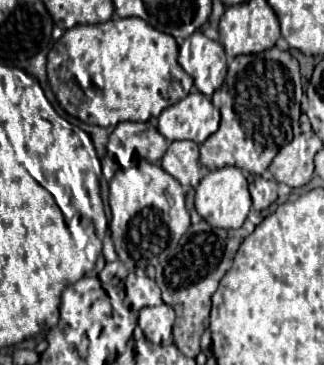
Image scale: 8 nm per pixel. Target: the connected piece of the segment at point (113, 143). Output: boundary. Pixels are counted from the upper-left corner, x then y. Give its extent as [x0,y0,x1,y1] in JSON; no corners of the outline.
[107,121,169,169]

